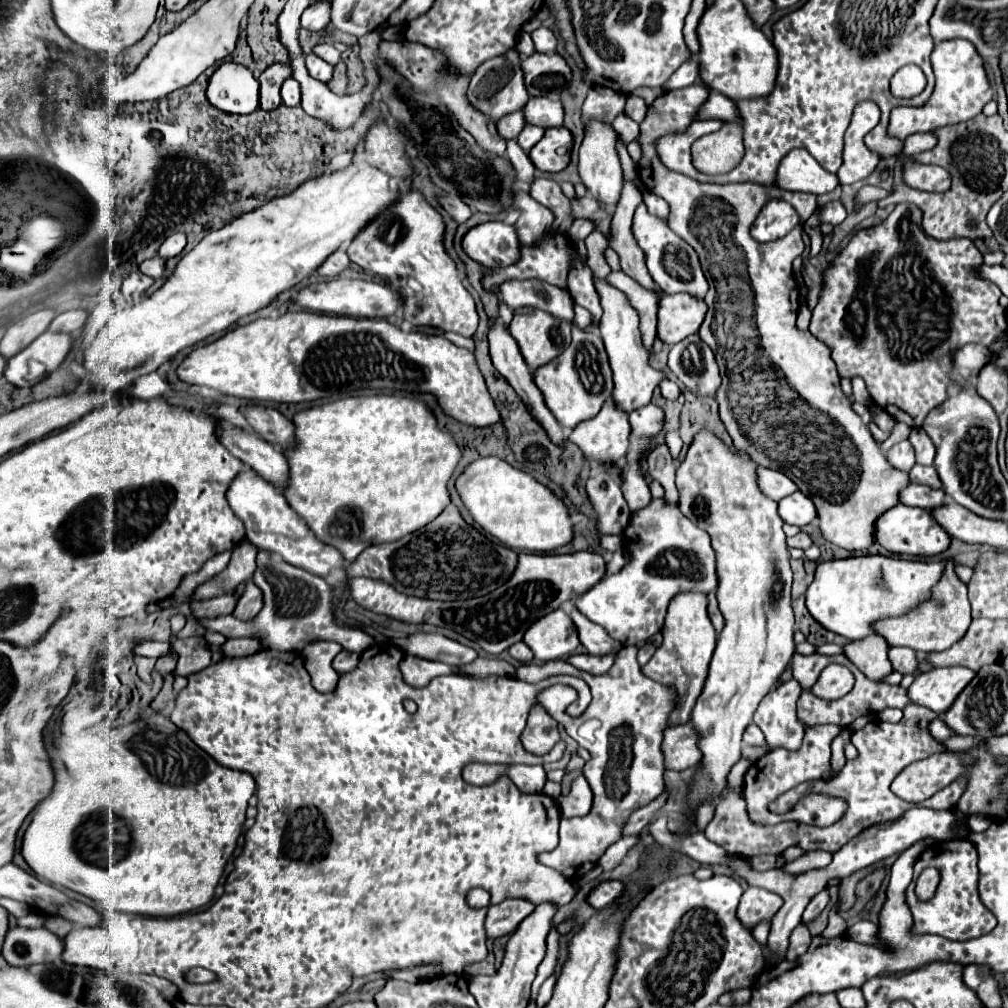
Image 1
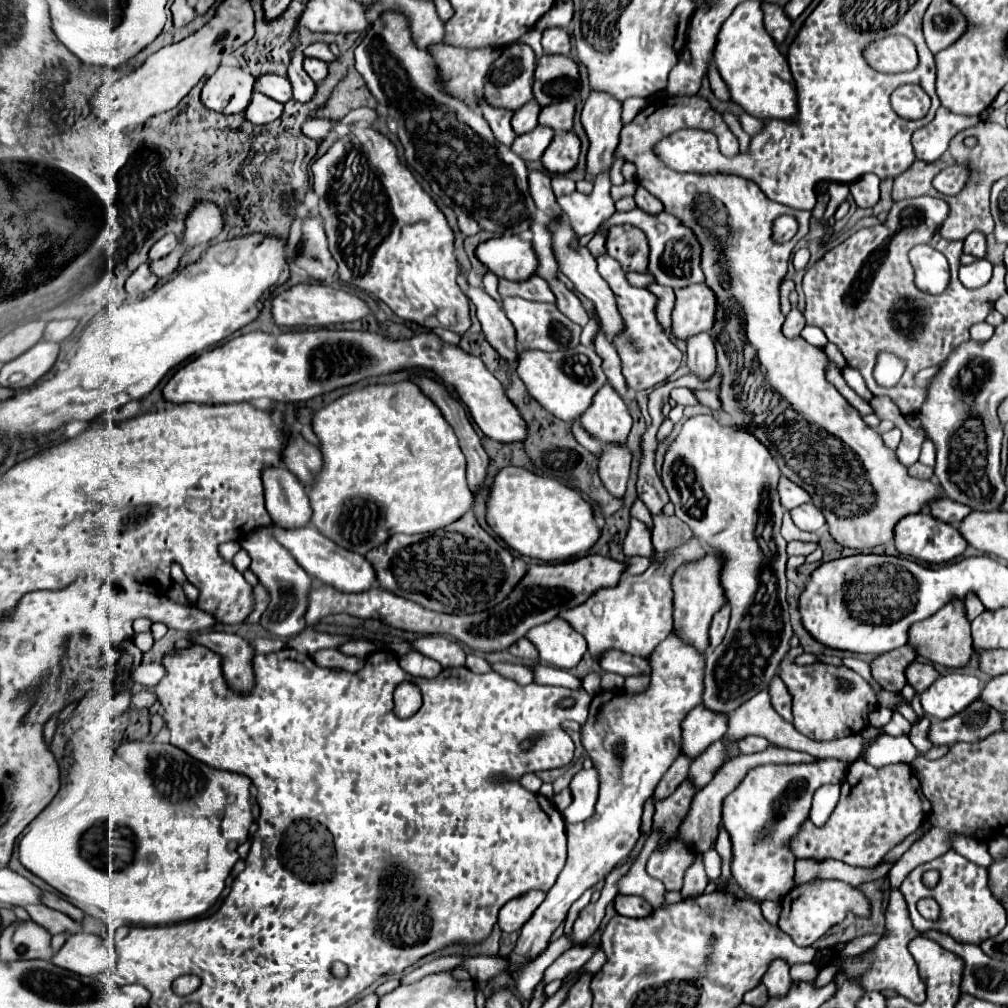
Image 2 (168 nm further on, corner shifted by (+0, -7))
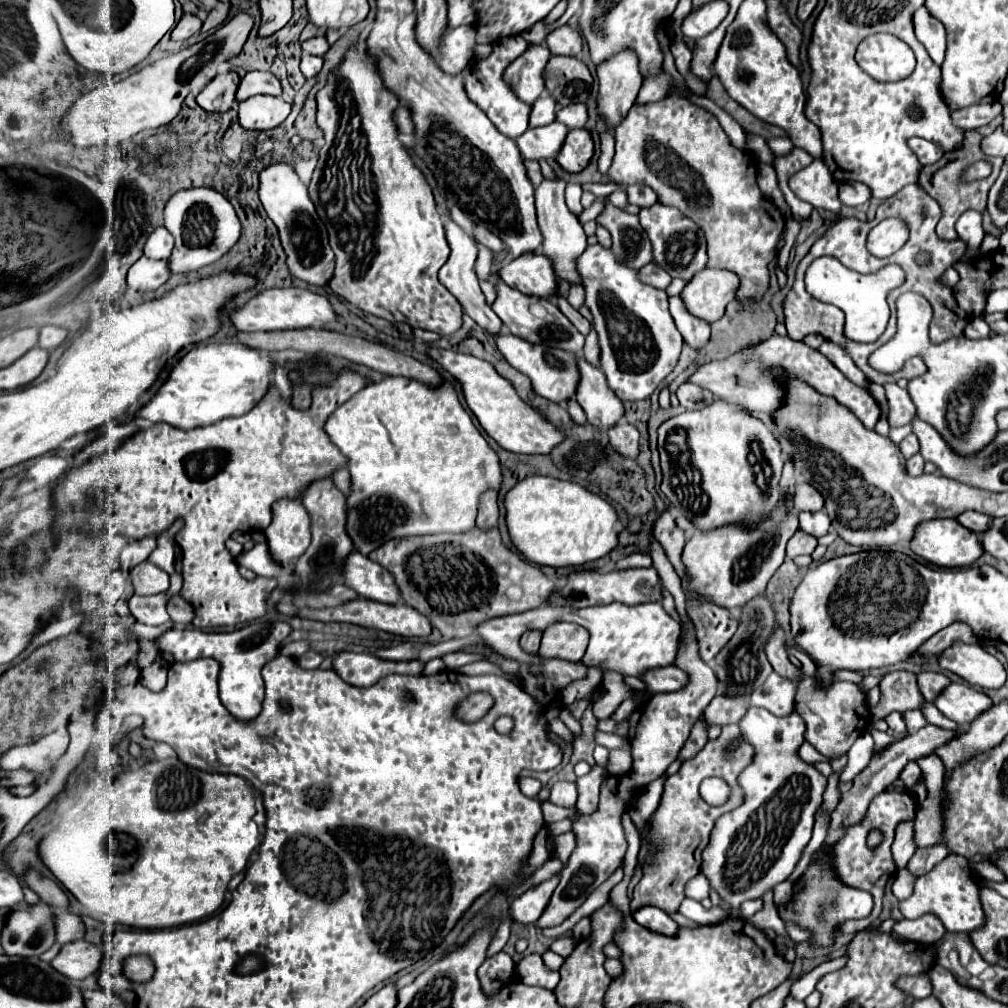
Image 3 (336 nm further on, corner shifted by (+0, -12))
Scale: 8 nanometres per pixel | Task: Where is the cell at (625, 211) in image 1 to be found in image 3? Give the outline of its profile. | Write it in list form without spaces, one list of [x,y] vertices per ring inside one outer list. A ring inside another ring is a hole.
[[[605,199],[605,207],[597,217],[597,223],[611,233],[611,251],[619,259],[619,263],[641,269],[651,261],[651,241],[643,231],[637,215],[627,213]]]

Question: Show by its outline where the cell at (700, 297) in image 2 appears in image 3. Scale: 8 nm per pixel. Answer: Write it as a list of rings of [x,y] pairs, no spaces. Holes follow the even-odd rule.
[[[707,267],[687,283],[681,297],[689,313],[713,323],[721,319],[727,303],[735,299],[737,289],[739,277],[735,273]]]

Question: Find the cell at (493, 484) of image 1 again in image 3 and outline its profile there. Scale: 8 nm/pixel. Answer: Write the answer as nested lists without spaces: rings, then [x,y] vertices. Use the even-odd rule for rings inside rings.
[[[541,475],[527,477],[507,493],[505,507],[511,541],[537,565],[581,567],[605,557],[619,543],[619,533],[615,531],[619,515],[615,507],[597,493],[571,481]]]

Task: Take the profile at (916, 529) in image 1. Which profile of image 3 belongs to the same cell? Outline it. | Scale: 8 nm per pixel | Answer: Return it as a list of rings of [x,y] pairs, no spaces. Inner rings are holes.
[[[933,519],[933,521],[921,523],[915,529],[911,549],[925,561],[939,565],[939,567],[967,567],[985,553],[979,535],[963,527],[957,519]]]

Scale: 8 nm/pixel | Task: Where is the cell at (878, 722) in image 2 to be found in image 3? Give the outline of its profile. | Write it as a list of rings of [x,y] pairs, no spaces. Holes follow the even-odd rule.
[[[889,713],[885,717],[885,721],[887,721],[891,731],[895,731],[895,733],[907,733],[907,725],[903,721],[903,713]]]

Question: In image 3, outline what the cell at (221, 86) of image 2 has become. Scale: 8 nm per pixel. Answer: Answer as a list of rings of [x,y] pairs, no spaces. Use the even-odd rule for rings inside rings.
[[[221,73],[197,95],[197,105],[205,111],[229,111],[235,101],[237,85],[237,73]]]

